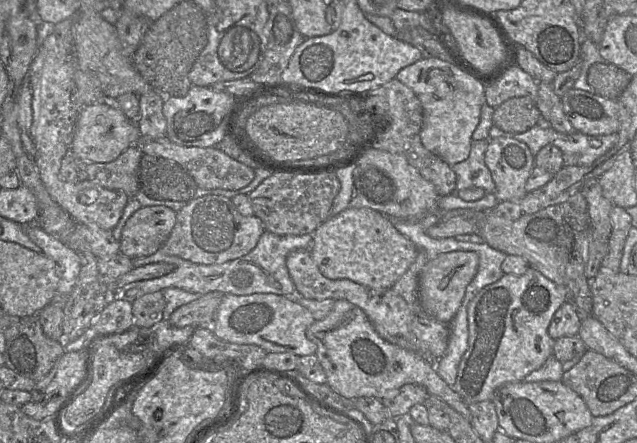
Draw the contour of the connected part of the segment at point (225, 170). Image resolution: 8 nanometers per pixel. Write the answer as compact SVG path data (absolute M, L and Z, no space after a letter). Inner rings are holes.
M140 136L136 145L143 154L160 156L183 167L203 189L236 190L250 184L254 178L254 169L236 161L217 147L184 147L173 143L166 136L151 138Z

